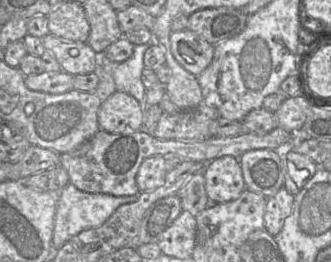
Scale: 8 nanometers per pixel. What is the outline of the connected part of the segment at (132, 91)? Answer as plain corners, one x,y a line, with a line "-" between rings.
149,44
134,45
133,53
126,61
113,65
113,79
116,91
133,96
143,102
146,89
141,81
144,53

